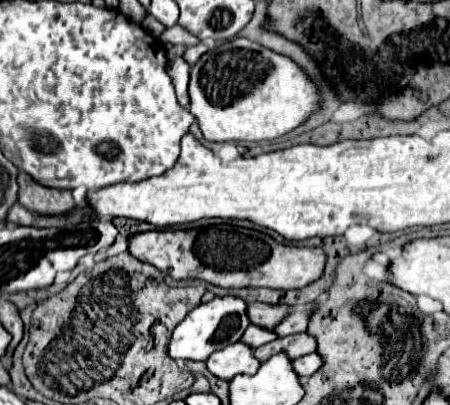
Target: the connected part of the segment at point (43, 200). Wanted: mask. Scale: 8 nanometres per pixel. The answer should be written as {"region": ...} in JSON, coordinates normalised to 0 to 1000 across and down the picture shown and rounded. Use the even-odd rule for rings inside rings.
{"region":[[[58,425],[40,430],[40,504],[49,504],[62,519],[76,519],[98,533],[133,533],[160,519],[164,489],[156,469],[124,469],[102,464],[76,449]]]}

